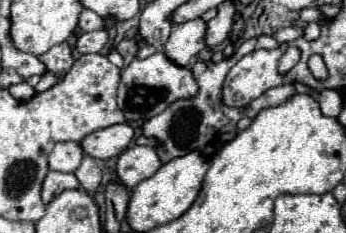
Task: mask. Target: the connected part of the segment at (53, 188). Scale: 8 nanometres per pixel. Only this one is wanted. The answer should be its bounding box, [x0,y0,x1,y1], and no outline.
[41,172,79,204]

